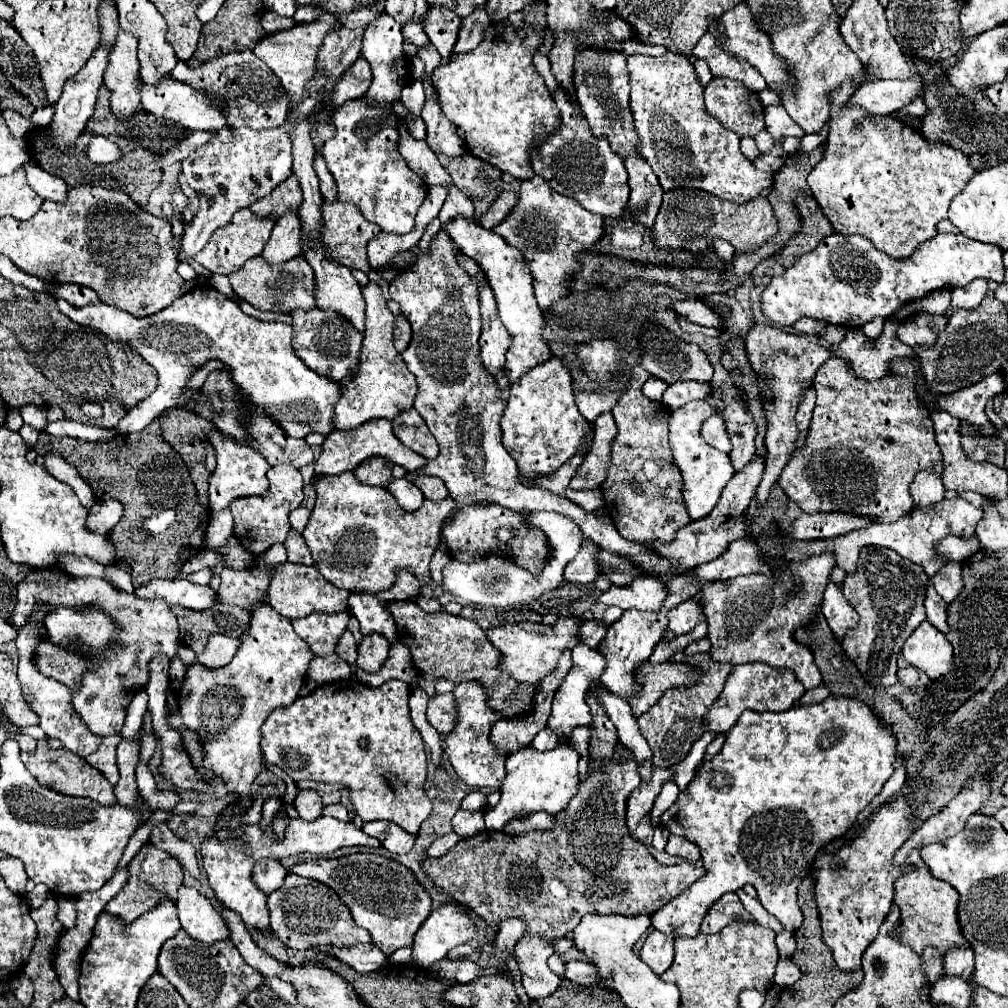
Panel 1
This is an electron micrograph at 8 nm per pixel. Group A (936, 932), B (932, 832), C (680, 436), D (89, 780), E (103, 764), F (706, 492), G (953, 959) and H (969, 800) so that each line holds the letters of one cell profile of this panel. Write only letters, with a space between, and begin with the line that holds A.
A
B H
C F
D
E
G

